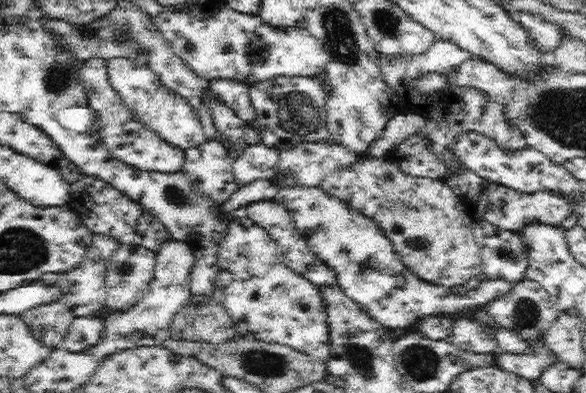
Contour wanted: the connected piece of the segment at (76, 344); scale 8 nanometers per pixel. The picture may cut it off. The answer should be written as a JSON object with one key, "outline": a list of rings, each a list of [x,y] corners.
{"outline":[[[76,317],[69,326],[60,348],[78,352],[96,344],[104,332],[103,320],[97,317]]]}

